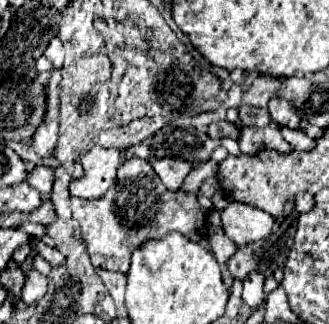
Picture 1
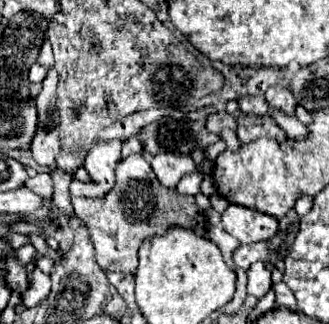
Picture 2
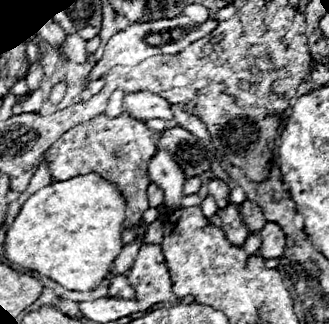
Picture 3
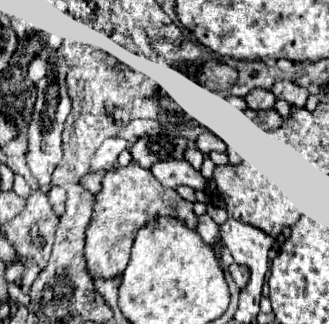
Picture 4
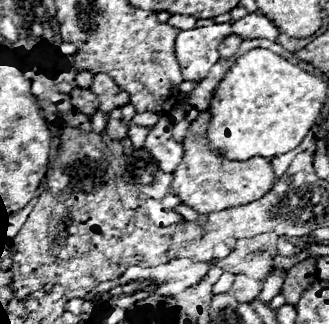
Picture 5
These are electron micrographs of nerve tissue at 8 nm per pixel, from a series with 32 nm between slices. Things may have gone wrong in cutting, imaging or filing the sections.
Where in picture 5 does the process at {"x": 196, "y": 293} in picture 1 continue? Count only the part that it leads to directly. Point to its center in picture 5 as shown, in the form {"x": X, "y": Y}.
{"x": 264, "y": 105}

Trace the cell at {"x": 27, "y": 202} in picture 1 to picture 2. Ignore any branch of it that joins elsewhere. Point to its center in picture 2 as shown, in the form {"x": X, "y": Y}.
{"x": 22, "y": 200}

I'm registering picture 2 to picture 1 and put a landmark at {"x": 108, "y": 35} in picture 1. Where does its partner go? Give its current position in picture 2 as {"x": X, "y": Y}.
{"x": 98, "y": 37}

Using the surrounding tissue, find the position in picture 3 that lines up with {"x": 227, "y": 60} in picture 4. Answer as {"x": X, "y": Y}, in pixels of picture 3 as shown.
{"x": 276, "y": 166}

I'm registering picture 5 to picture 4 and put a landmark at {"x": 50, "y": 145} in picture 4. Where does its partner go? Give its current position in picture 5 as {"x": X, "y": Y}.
{"x": 177, "y": 272}

